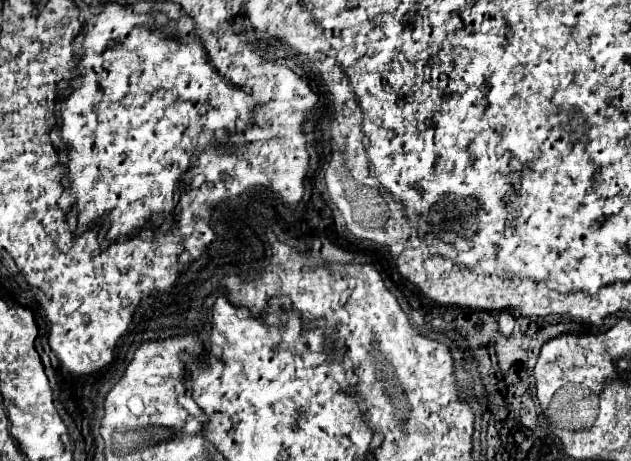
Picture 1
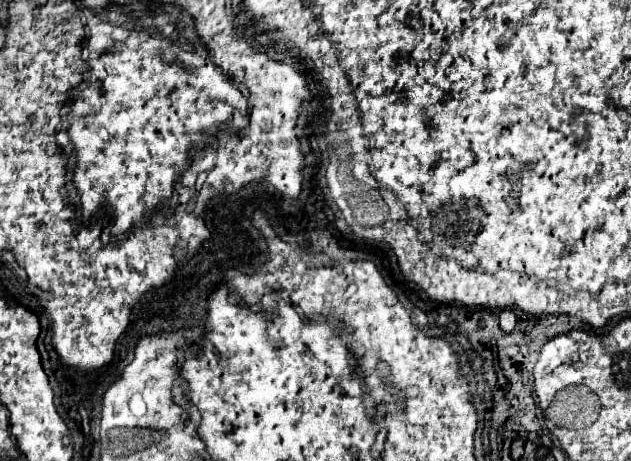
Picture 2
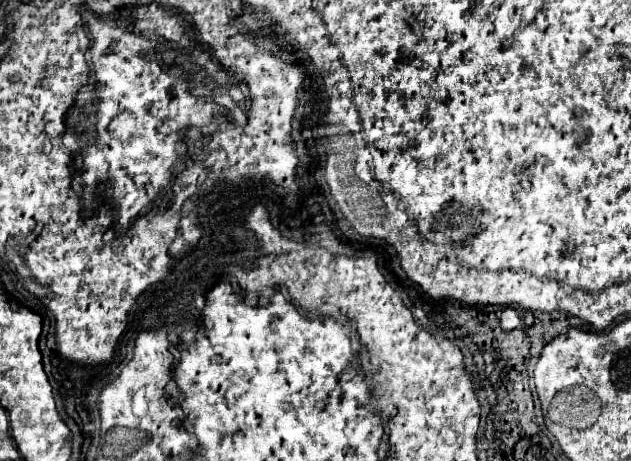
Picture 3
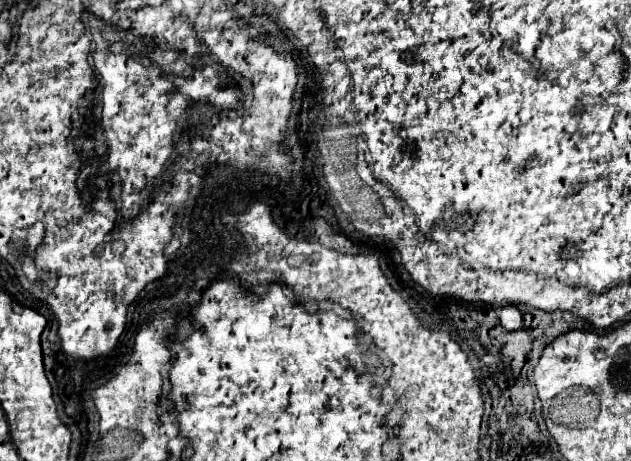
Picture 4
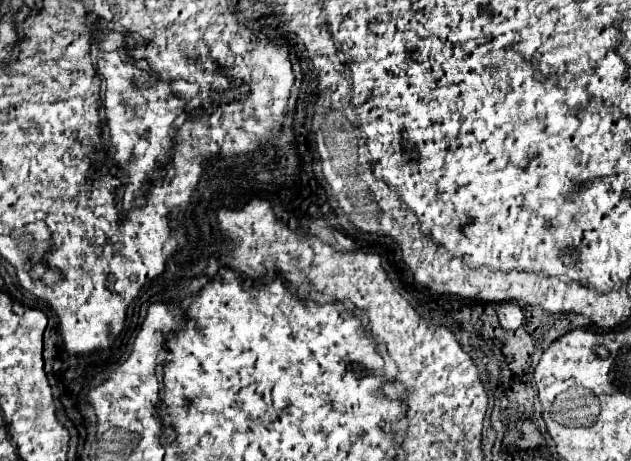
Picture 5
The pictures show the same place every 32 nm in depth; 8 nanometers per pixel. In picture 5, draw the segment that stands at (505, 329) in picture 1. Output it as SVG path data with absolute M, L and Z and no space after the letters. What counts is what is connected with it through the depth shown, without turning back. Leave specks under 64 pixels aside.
M514 302L496 306L496 312L498 312L498 318L500 318L500 326L506 328L506 330L518 330L524 324L524 312Z

